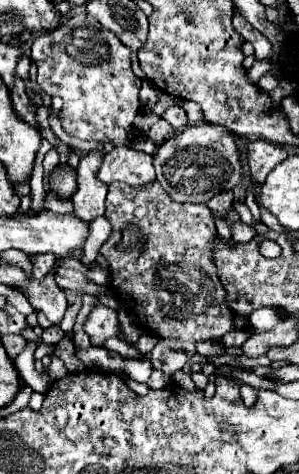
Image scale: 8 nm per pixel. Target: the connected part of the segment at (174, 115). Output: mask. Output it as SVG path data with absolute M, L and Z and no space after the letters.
M175 105L175 107L169 107L167 109L167 121L175 127L175 129L183 129L183 127L187 127L189 125L189 119L187 119L187 113L185 113L185 109L181 107L181 105Z

